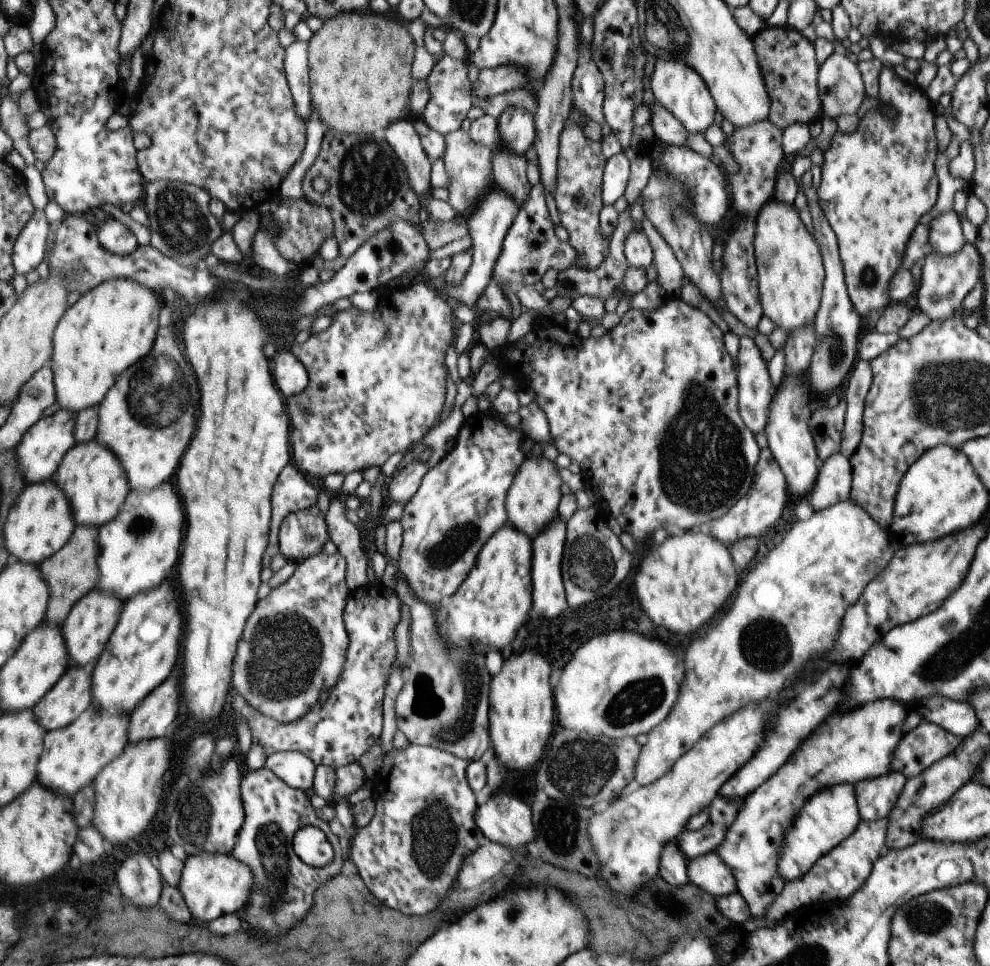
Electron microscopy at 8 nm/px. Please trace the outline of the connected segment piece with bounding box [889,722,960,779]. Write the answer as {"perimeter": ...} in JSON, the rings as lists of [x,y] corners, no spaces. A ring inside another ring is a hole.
{"perimeter":[[[919,722],[915,728],[904,733],[897,746],[895,746],[889,768],[891,771],[901,773],[906,779],[914,777],[940,758],[951,754],[959,744],[959,741],[960,738],[944,731],[936,724]]]}

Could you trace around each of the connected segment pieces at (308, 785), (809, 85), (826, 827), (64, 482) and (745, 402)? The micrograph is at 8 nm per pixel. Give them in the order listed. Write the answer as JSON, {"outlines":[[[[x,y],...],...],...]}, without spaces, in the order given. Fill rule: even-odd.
{"outlines":[[[[279,751],[270,754],[265,766],[293,788],[312,793],[318,766],[304,752]]],[[[785,25],[765,26],[750,41],[754,46],[759,72],[770,100],[766,119],[781,130],[793,123],[809,126],[819,119],[821,110],[816,89],[818,66],[815,64],[812,43],[799,31]]],[[[841,783],[812,794],[784,832],[784,843],[776,860],[776,869],[782,881],[787,882],[805,874],[817,858],[847,838],[860,819],[852,785]]],[[[96,438],[89,442],[77,443],[66,454],[55,480],[70,498],[77,525],[101,527],[113,521],[132,491],[127,471],[119,455]]],[[[739,337],[736,356],[738,413],[743,424],[752,432],[764,429],[767,405],[772,397],[772,384],[766,363],[761,359],[753,339]]]]}

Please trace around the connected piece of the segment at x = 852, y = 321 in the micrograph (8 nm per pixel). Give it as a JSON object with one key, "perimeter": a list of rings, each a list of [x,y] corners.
{"perimeter":[[[810,170],[804,171],[800,181],[801,190],[803,190],[803,194],[805,195],[806,204],[812,220],[812,237],[818,244],[820,257],[822,258],[822,267],[824,268],[820,303],[812,322],[816,343],[813,347],[813,354],[810,356],[810,364],[806,372],[807,382],[809,382],[809,388],[813,391],[831,392],[831,390],[835,390],[841,384],[841,379],[850,373],[849,368],[857,360],[857,348],[859,346],[857,334],[859,334],[859,326],[861,326],[861,317],[849,300],[844,283],[841,261],[838,257],[836,238],[821,207],[818,205],[816,190],[811,186]]]}

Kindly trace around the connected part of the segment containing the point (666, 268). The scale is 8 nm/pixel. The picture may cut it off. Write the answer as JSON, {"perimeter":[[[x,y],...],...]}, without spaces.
{"perimeter":[[[645,216],[641,219],[640,230],[648,238],[652,248],[652,263],[657,272],[656,283],[664,290],[668,298],[677,296],[682,286],[681,278],[684,275],[682,266]]]}

